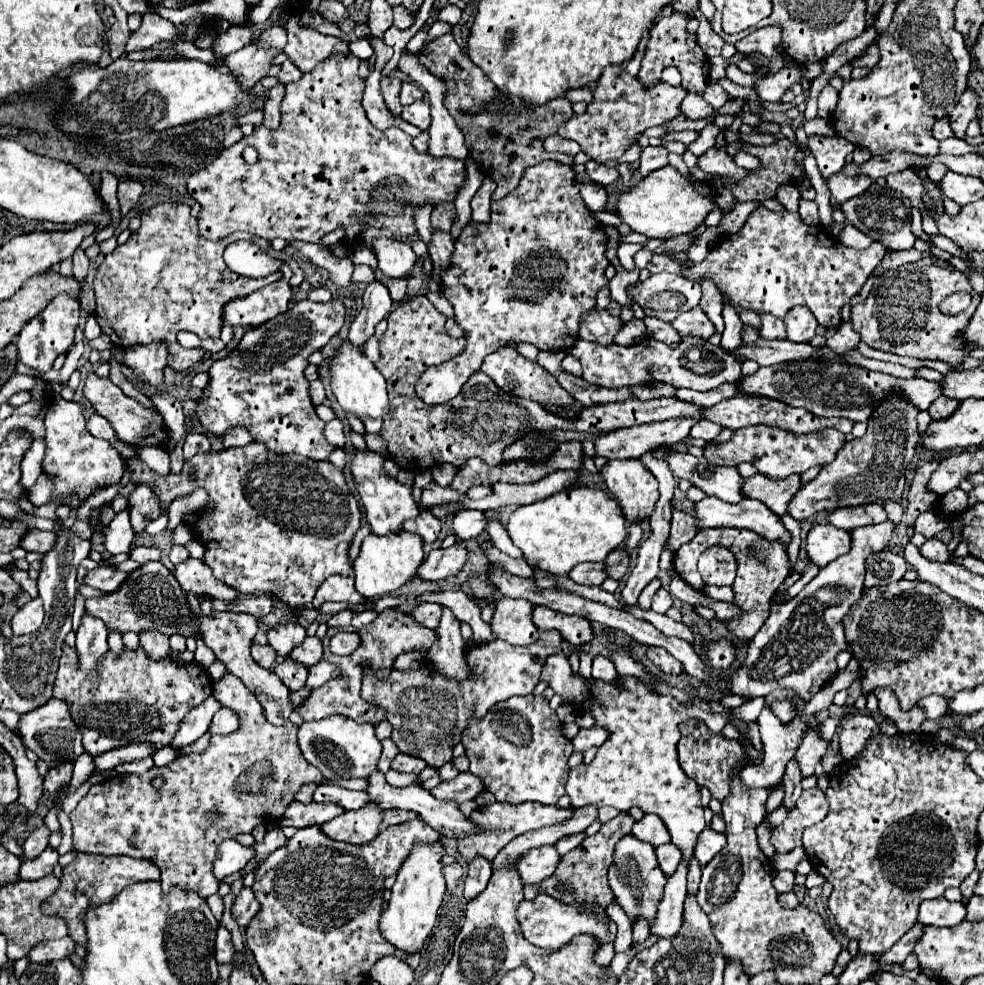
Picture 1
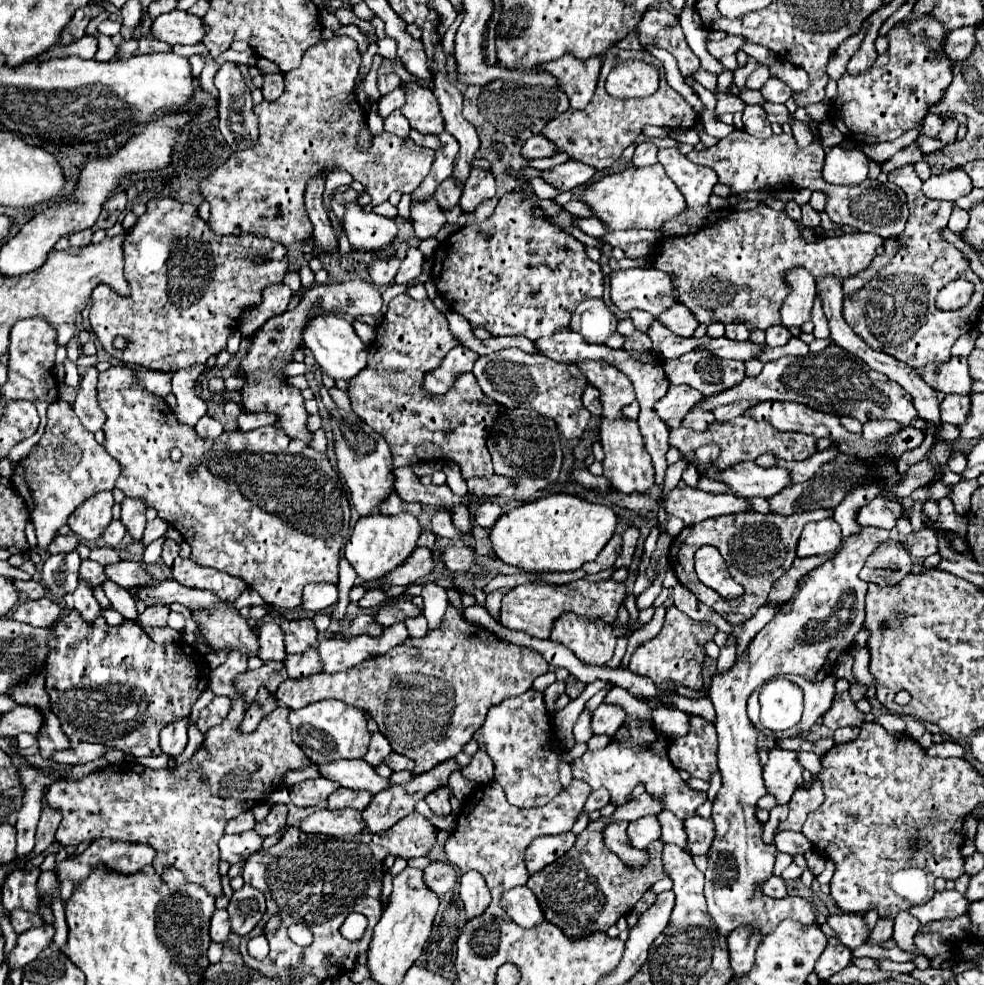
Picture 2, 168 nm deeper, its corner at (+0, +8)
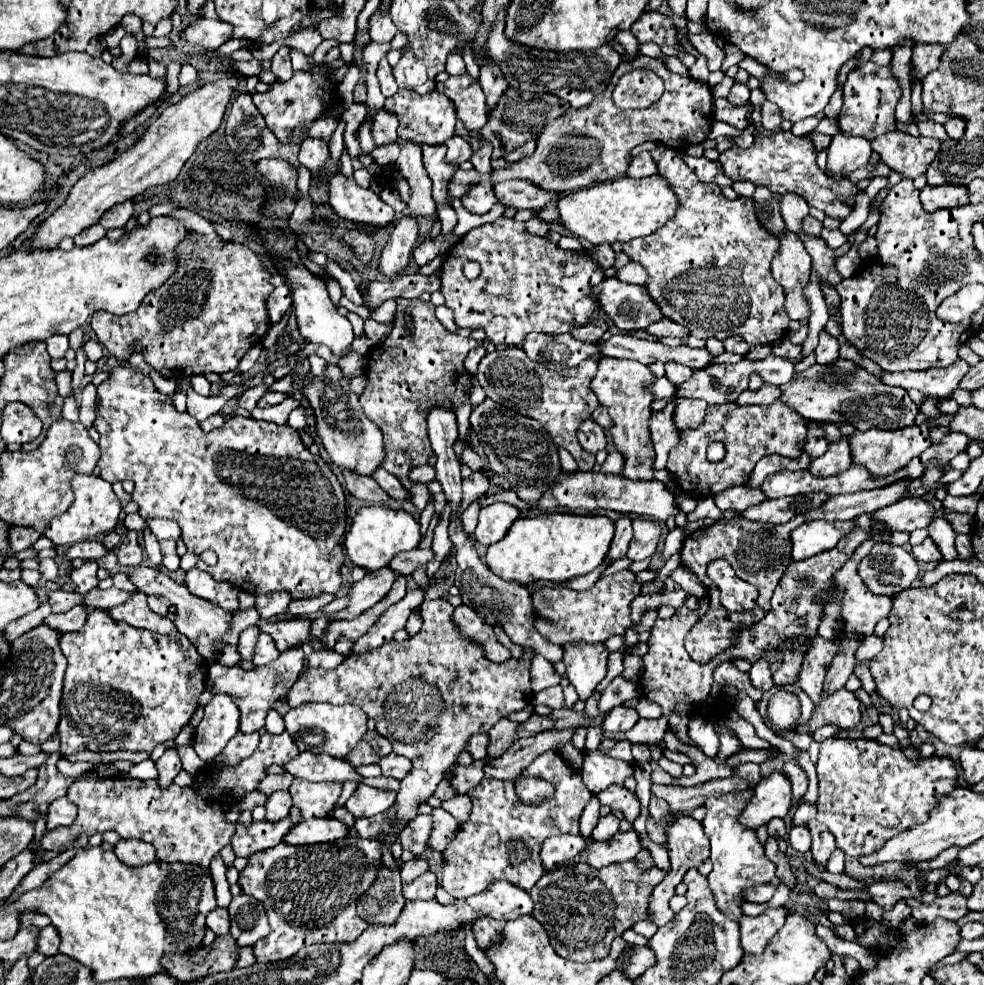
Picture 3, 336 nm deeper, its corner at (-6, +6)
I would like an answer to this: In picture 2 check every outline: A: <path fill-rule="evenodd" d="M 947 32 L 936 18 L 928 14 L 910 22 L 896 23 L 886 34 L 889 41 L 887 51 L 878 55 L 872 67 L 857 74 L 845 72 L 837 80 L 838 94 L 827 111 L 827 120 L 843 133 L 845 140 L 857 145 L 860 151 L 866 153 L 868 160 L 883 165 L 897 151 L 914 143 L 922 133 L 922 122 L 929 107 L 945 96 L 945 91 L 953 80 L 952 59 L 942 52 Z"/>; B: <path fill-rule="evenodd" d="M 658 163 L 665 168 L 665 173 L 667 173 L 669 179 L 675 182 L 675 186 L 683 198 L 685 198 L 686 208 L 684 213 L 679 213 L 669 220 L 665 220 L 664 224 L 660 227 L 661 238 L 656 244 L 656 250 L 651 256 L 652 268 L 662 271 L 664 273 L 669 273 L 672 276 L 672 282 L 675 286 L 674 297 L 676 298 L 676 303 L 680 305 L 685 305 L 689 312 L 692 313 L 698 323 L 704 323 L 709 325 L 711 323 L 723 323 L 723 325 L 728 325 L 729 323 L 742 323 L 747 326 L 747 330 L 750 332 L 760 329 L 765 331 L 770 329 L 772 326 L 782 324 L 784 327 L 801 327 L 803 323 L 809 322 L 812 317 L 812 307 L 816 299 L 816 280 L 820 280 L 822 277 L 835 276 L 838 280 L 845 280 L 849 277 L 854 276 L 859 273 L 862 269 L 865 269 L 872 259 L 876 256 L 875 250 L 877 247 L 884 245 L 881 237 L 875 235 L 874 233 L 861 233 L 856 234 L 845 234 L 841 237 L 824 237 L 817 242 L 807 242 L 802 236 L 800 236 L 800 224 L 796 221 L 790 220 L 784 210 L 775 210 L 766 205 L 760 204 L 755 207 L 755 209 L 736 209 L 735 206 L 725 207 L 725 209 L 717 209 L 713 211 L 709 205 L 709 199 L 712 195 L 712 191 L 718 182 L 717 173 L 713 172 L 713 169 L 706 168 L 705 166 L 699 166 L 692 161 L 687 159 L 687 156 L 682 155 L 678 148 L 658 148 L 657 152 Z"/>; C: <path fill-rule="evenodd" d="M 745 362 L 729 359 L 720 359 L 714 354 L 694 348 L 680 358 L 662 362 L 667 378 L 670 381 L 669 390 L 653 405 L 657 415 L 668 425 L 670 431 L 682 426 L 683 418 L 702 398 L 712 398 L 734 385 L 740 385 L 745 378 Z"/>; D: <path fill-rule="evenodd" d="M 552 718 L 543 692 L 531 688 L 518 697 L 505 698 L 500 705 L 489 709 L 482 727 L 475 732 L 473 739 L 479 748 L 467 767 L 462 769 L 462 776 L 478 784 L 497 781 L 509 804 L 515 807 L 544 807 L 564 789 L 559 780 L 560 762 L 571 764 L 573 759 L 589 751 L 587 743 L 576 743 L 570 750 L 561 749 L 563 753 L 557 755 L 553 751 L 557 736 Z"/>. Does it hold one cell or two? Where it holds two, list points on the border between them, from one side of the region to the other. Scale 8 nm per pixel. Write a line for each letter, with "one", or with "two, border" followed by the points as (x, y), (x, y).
A: two, border (921, 126), (911, 127), (900, 137), (889, 141), (859, 143), (857, 145)
B: two, border (815, 280), (801, 265), (791, 267), (783, 275), (789, 291), (779, 310), (782, 323)
C: two, border (670, 384), (686, 384), (694, 388), (702, 397)
D: two, border (478, 749), (480, 748), (493, 763), (494, 779)

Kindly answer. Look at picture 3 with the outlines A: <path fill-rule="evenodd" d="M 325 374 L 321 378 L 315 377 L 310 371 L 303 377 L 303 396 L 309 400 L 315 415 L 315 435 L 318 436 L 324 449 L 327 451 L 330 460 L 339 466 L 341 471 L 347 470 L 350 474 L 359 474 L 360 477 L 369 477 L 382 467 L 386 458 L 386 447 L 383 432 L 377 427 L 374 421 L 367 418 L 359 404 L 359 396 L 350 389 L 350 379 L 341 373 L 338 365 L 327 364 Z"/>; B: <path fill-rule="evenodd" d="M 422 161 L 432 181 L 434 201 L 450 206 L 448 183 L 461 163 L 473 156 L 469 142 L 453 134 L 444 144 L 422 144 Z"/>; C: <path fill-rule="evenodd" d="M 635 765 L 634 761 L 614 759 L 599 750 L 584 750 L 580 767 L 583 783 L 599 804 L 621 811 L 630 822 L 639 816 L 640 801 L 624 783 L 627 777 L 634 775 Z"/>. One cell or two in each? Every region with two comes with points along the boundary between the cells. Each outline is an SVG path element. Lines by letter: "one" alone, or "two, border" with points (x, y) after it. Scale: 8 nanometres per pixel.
A: one
B: two, border (444, 143), (446, 146), (445, 159), (451, 165), (457, 166)
C: two, border (623, 786), (611, 784), (601, 790), (596, 796)

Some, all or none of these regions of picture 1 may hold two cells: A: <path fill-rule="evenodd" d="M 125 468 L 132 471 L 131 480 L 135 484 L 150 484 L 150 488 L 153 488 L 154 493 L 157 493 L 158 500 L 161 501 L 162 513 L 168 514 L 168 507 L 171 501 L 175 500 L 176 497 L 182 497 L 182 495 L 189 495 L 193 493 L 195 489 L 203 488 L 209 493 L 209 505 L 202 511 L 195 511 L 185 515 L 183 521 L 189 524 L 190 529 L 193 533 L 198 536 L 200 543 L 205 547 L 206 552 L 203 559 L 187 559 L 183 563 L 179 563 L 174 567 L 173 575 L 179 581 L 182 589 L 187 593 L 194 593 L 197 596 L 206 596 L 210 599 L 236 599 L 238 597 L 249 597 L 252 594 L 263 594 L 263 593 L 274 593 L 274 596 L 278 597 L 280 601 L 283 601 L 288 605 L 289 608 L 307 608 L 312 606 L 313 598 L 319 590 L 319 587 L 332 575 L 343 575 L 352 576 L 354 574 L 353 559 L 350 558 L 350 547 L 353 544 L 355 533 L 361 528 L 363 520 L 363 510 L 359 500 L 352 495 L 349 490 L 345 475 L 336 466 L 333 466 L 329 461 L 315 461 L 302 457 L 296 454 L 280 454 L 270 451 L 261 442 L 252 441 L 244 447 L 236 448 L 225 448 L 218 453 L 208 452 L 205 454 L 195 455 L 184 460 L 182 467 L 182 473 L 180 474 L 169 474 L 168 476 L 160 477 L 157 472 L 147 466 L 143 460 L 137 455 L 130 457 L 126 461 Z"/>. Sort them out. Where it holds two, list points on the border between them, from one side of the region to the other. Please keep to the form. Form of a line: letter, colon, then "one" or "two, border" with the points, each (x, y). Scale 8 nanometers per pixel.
A: two, border (203, 559), (212, 573), (222, 582), (232, 586), (239, 595)

